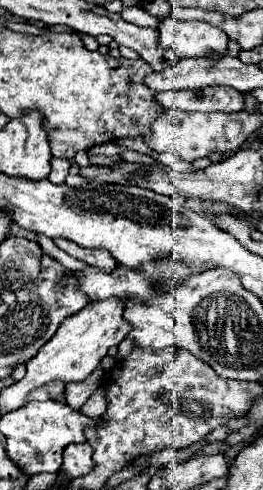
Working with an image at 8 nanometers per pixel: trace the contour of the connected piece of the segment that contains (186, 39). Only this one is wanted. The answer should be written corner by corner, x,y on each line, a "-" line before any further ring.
167,18
159,26
159,46
175,50
181,58
205,56
209,52
227,52
227,34
205,22
181,22

